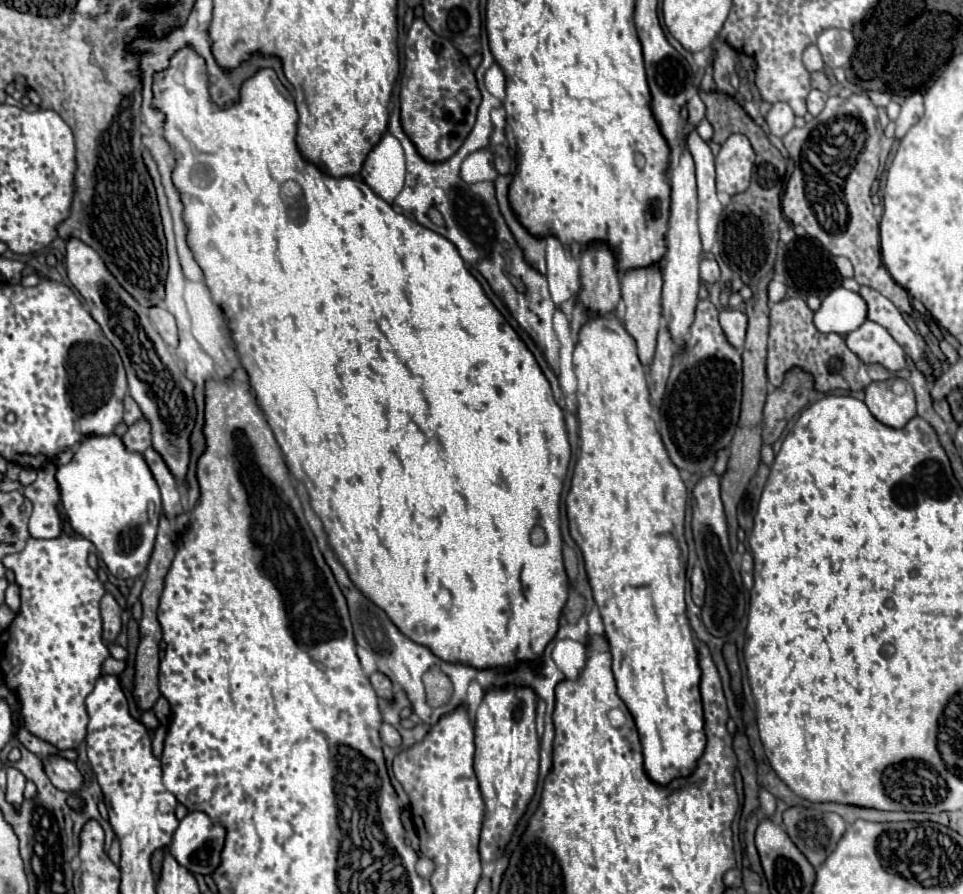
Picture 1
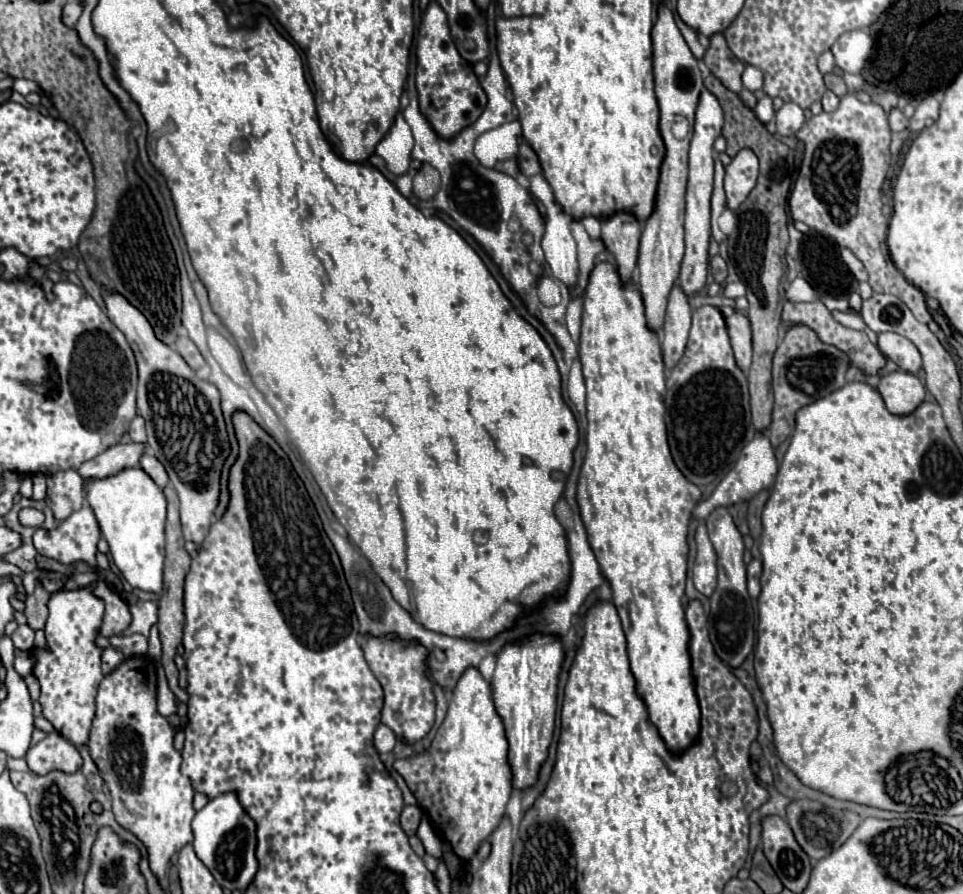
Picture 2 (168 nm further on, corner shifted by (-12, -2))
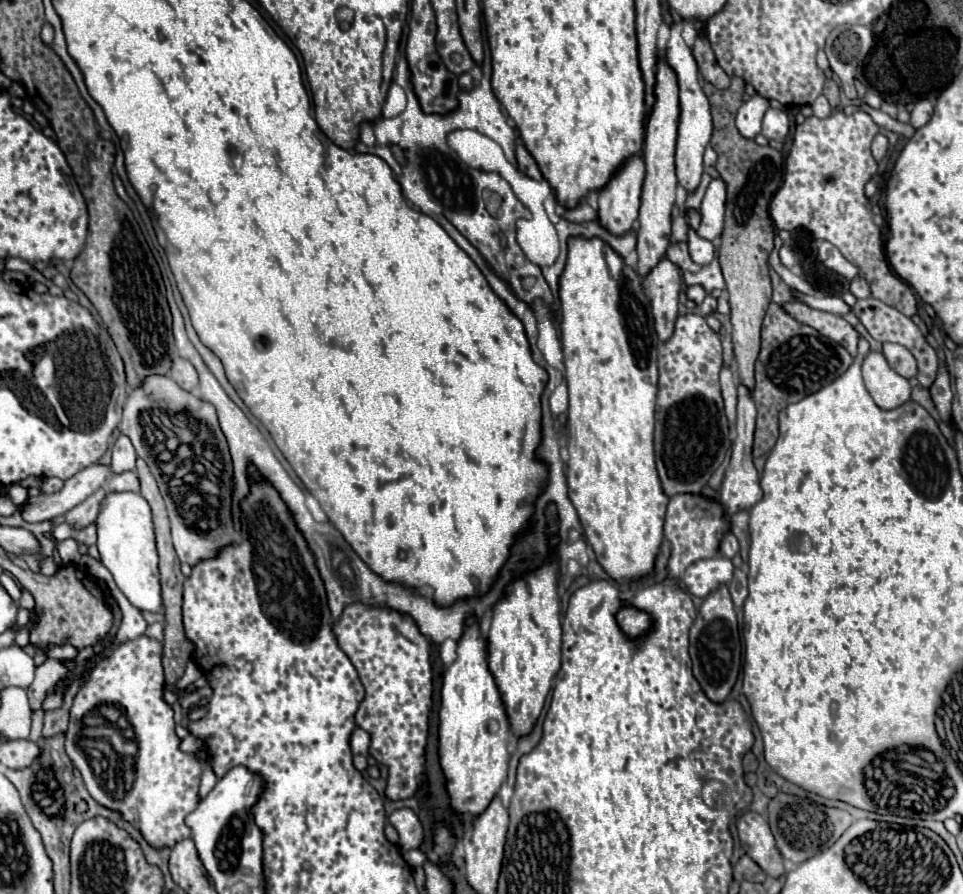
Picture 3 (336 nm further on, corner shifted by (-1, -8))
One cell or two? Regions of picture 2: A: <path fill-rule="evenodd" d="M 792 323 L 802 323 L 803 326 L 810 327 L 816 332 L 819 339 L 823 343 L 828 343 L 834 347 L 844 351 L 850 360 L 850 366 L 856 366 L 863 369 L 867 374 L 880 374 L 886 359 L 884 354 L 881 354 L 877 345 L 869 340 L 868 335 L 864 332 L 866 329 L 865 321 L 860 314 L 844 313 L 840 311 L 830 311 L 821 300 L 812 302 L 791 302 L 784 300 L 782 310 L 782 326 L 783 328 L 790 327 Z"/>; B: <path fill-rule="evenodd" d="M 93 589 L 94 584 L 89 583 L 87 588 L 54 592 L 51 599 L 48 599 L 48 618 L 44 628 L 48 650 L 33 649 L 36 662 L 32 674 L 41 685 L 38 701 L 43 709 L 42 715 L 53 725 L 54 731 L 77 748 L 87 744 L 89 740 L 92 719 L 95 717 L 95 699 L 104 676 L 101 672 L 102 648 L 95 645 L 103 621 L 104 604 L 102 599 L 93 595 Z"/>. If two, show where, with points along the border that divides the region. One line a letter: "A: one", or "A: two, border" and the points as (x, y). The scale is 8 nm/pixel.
A: two, border (831, 311), (832, 316), (842, 324), (863, 331)
B: one

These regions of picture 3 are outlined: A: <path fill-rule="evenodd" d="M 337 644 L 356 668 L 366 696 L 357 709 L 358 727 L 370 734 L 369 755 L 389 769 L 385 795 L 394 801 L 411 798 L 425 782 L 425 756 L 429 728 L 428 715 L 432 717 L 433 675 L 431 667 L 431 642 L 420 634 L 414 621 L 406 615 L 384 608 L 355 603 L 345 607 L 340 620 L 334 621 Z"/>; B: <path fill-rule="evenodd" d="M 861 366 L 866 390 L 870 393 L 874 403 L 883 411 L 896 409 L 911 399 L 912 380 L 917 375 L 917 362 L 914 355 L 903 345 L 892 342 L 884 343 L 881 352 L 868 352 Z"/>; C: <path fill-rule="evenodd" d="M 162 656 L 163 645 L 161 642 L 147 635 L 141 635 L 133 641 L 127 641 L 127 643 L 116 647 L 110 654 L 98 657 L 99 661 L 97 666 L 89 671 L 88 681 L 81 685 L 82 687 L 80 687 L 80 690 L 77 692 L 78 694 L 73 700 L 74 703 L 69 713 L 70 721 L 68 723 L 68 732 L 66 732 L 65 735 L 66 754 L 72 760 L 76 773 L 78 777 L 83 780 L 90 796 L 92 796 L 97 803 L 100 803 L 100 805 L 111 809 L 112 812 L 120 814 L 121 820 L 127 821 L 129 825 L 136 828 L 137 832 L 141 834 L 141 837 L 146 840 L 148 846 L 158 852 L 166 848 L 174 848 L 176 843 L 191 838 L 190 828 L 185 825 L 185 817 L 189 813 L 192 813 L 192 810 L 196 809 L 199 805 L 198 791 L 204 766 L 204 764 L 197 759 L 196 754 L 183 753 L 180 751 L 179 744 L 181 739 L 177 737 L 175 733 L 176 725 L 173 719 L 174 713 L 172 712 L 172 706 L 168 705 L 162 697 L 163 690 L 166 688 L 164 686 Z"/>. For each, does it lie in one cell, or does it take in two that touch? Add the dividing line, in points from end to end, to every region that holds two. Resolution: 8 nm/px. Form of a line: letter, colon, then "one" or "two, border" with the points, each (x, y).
A: one
B: two, border (881, 351), (887, 364), (911, 381)
C: one

